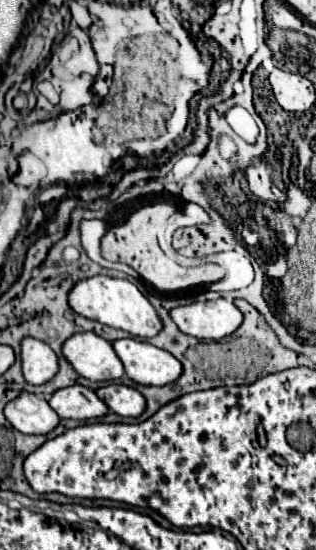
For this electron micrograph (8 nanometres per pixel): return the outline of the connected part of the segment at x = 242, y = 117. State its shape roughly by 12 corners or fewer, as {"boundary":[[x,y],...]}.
{"boundary":[[233,106],[227,112],[231,128],[255,144],[259,126],[253,116]]}

